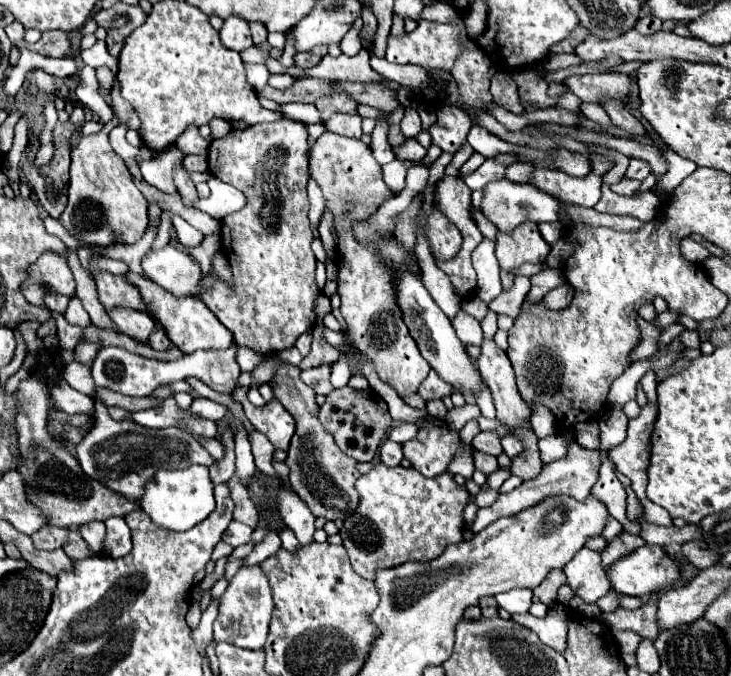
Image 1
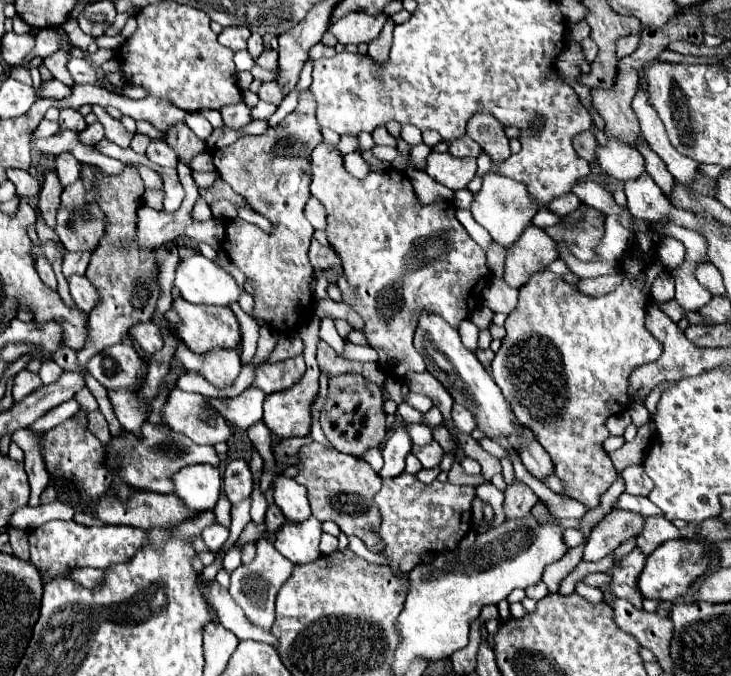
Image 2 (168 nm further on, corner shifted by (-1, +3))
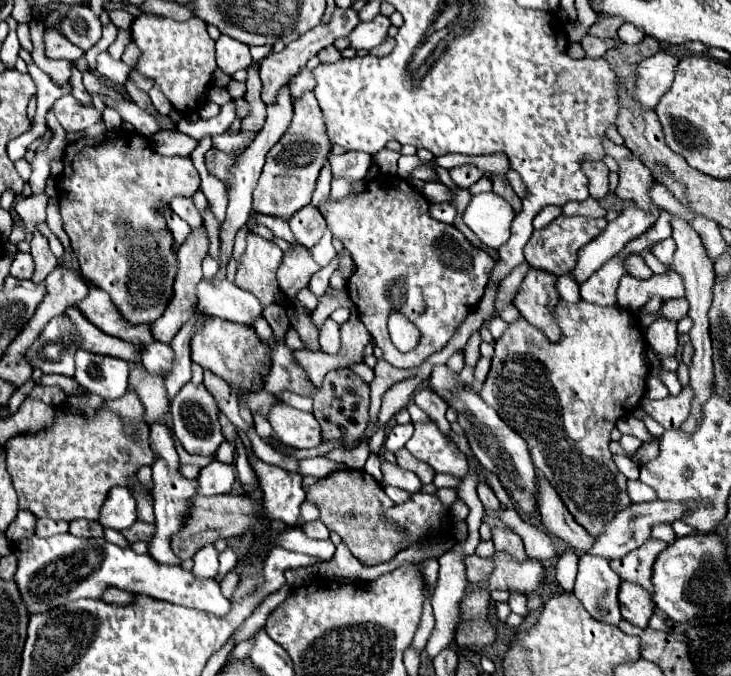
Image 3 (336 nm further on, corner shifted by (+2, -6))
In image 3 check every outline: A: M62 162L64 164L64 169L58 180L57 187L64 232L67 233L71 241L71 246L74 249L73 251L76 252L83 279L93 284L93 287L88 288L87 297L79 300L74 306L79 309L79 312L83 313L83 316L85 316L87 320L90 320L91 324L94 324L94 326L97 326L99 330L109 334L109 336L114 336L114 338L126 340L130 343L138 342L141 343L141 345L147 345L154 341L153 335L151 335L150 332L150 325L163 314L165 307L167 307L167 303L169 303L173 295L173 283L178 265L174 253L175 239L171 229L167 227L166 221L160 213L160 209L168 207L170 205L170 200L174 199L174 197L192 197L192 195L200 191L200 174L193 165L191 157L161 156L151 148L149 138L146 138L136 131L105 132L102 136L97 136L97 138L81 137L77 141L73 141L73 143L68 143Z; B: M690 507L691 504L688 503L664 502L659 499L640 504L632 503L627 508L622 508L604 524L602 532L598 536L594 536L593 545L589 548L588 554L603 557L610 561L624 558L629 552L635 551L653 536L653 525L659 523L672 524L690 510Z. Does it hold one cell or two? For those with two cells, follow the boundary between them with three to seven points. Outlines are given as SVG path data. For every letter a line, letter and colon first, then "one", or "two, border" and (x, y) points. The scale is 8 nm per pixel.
A: two, border (93, 287), (102, 289), (110, 297), (118, 313), (129, 323), (149, 325)
B: one

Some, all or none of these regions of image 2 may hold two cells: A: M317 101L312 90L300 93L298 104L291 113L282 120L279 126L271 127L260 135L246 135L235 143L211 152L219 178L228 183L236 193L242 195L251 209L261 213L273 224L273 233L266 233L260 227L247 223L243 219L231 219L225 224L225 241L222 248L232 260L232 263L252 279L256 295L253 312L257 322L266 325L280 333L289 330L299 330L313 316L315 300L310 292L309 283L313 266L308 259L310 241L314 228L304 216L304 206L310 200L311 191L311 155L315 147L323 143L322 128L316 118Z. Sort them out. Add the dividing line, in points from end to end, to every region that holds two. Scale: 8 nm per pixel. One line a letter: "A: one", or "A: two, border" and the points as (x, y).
A: one

